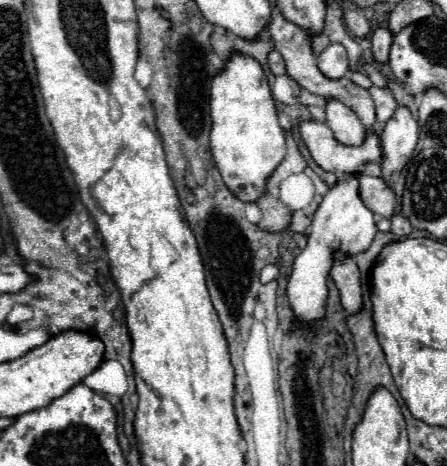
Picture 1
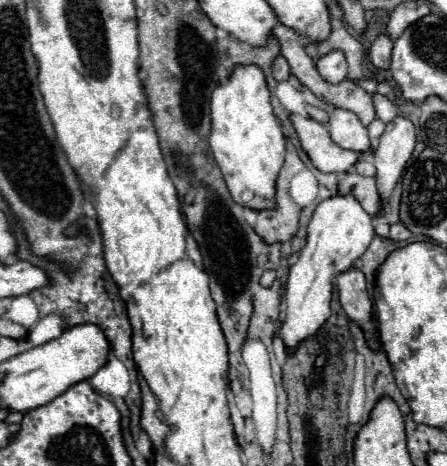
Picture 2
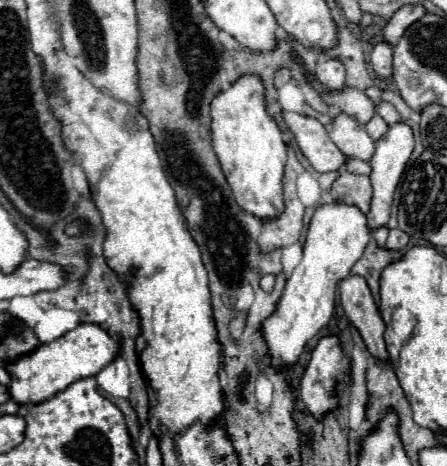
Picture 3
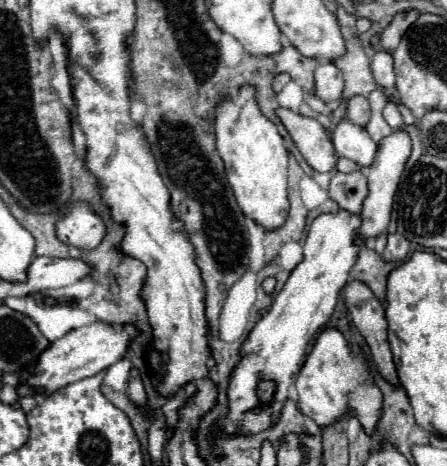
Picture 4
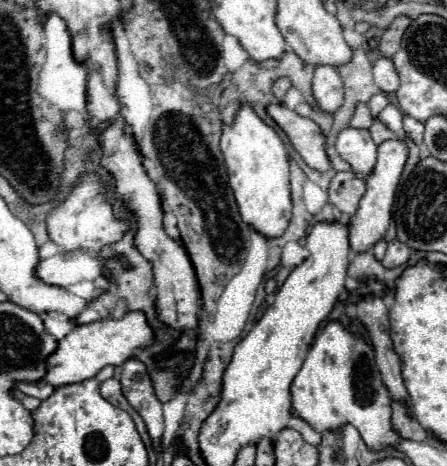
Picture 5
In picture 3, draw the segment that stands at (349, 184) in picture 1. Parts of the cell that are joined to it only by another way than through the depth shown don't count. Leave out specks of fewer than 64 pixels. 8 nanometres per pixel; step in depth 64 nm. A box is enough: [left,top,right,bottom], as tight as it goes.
[262,204,372,370]

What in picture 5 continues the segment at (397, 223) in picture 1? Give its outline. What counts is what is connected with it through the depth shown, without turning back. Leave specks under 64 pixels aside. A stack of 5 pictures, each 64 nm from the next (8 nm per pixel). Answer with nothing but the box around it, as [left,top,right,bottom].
[382,240,410,268]

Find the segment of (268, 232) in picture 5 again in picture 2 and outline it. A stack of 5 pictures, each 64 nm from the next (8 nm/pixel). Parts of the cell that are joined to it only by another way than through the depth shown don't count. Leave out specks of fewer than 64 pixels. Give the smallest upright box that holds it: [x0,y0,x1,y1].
[210,66,286,210]

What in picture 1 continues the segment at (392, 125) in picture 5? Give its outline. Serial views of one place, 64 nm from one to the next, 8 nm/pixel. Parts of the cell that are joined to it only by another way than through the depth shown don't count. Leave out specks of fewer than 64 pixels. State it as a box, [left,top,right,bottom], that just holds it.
[370,86,398,122]

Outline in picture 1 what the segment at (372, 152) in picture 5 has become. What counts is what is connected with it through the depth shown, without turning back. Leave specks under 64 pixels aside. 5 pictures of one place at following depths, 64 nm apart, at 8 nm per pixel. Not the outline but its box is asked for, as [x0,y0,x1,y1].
[326,100,366,146]

